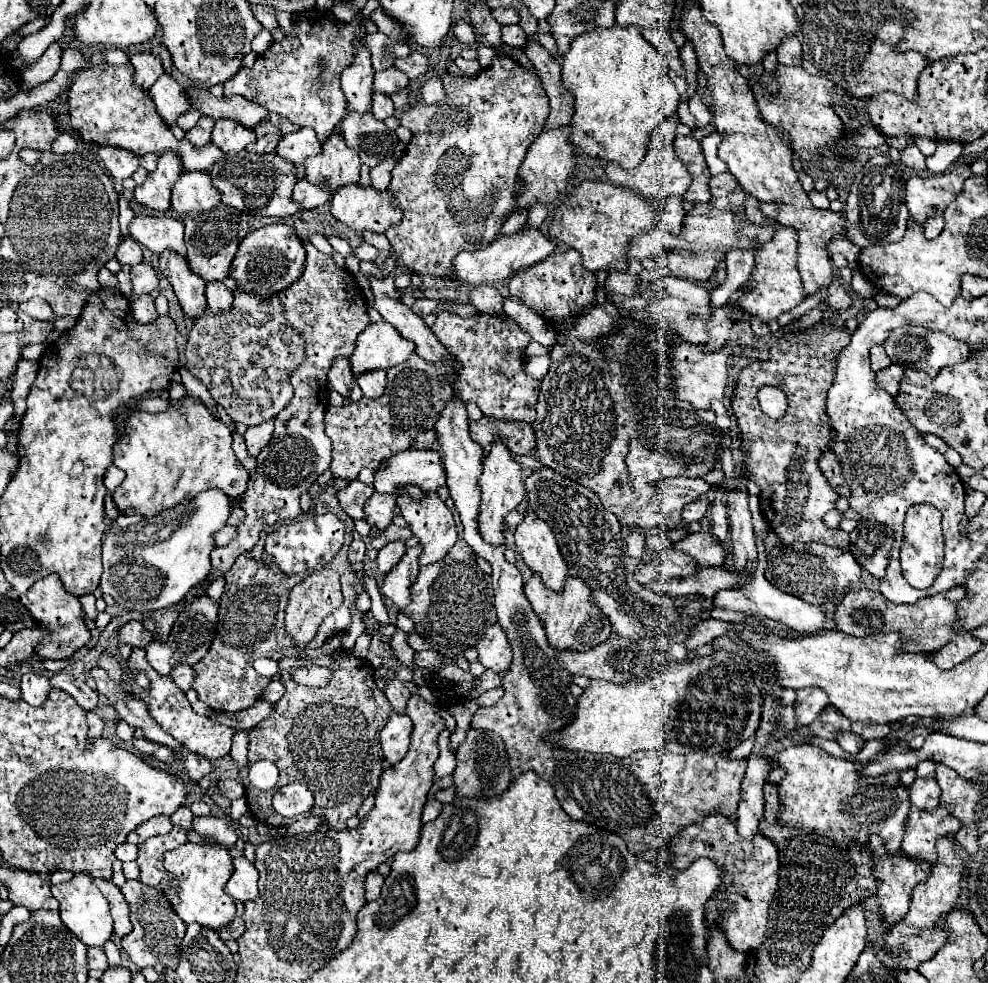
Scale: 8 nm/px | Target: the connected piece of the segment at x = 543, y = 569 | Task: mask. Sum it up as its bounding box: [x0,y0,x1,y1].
[515,508,569,590]

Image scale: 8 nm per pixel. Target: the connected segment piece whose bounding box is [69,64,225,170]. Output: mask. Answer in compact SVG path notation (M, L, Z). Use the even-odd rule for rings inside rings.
M89 66L83 68L69 88L69 126L79 132L83 140L95 144L119 146L143 156L147 152L173 150L179 154L185 170L207 170L225 154L217 144L209 142L205 146L193 146L187 138L175 140L171 128L159 118L149 92L133 86L133 66Z

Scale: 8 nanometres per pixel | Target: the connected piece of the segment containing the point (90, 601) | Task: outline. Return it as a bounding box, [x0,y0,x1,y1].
[79,594,98,620]

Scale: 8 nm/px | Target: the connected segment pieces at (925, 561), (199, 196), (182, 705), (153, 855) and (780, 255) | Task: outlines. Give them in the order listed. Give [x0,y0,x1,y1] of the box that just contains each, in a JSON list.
[[901,504,943,588],[171,172,221,214],[125,646,235,760],[137,828,187,886],[739,226,805,322]]

